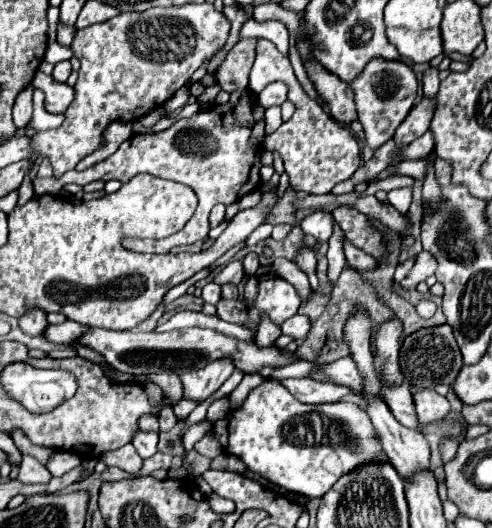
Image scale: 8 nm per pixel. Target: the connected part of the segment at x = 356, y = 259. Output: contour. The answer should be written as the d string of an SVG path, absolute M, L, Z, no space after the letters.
M344 239L344 255L348 259L348 265L352 265L358 271L368 271L368 269L374 269L374 265L376 265L372 255L368 255L362 249L354 247L348 239Z

